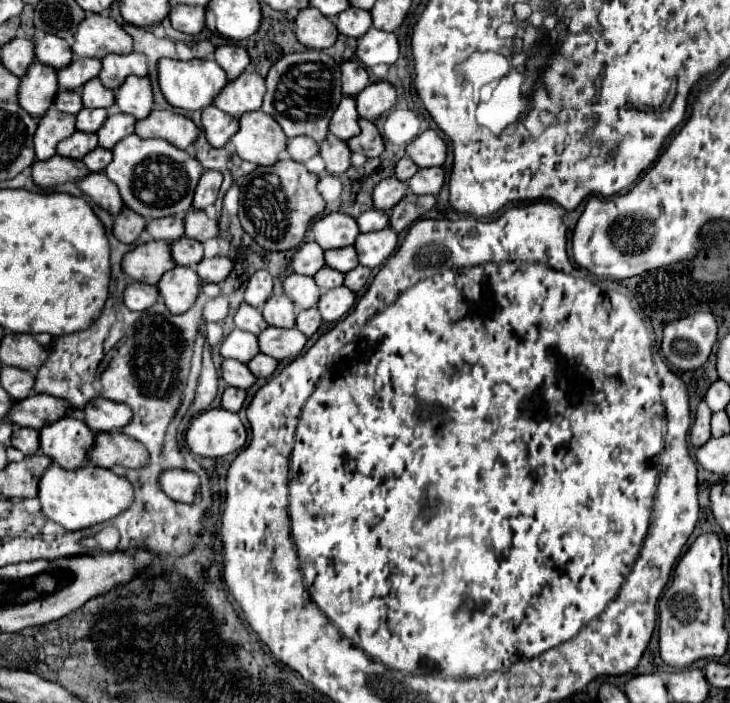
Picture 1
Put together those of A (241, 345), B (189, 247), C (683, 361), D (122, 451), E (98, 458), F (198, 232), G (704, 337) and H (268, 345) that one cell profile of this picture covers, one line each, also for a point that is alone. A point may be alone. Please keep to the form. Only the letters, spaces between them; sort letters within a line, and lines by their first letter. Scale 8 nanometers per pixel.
A
B
C G
D E
F
H

